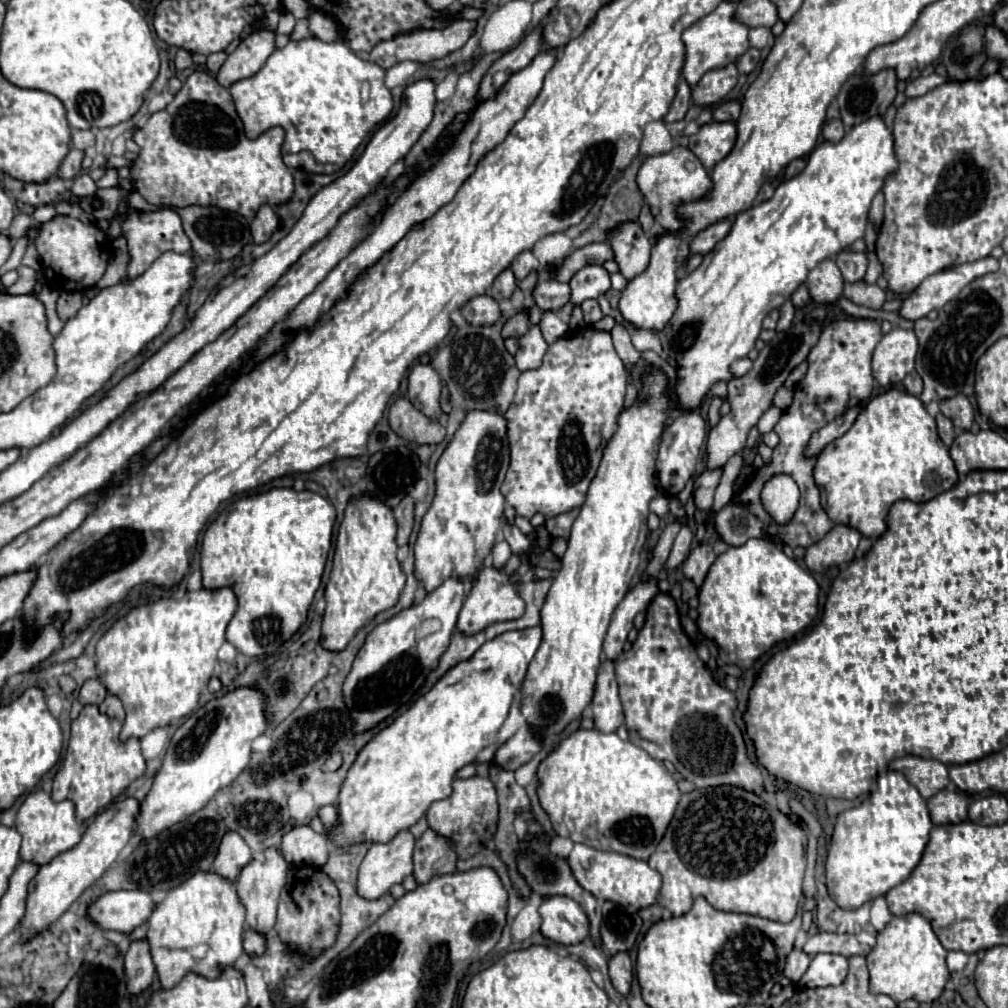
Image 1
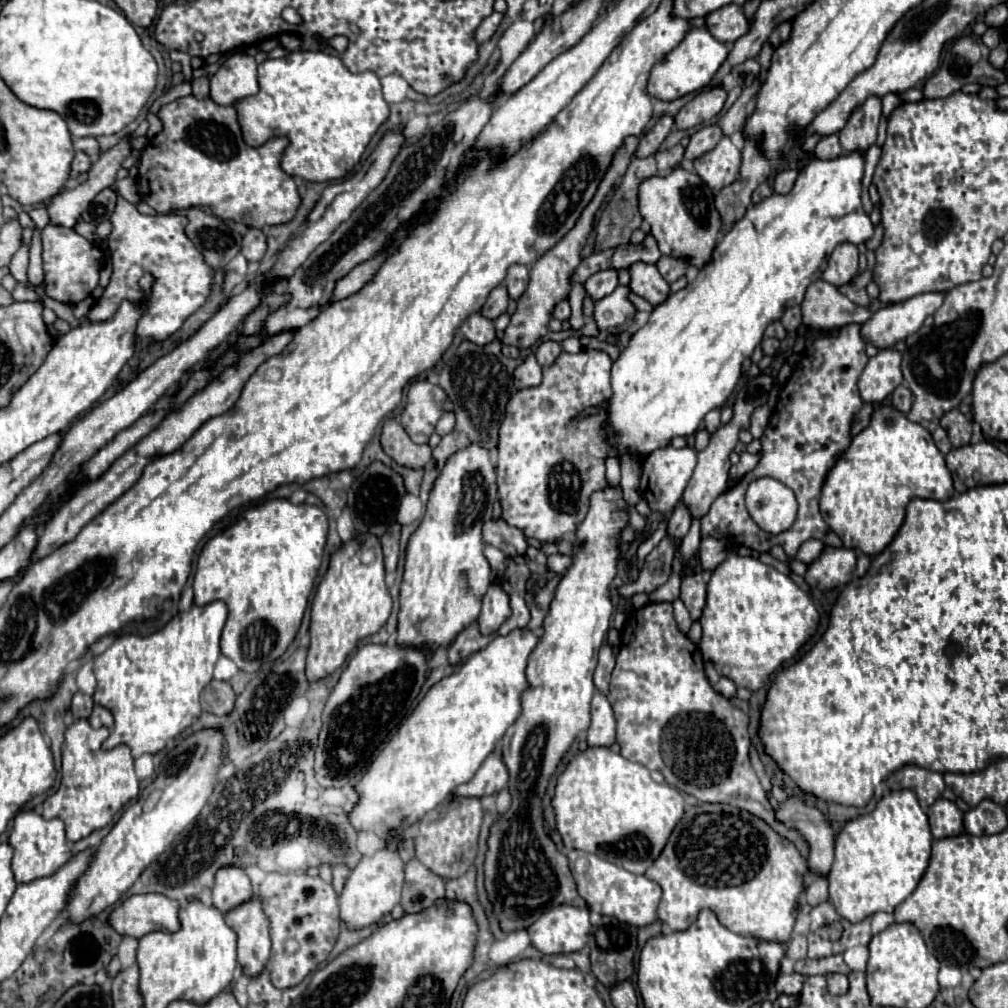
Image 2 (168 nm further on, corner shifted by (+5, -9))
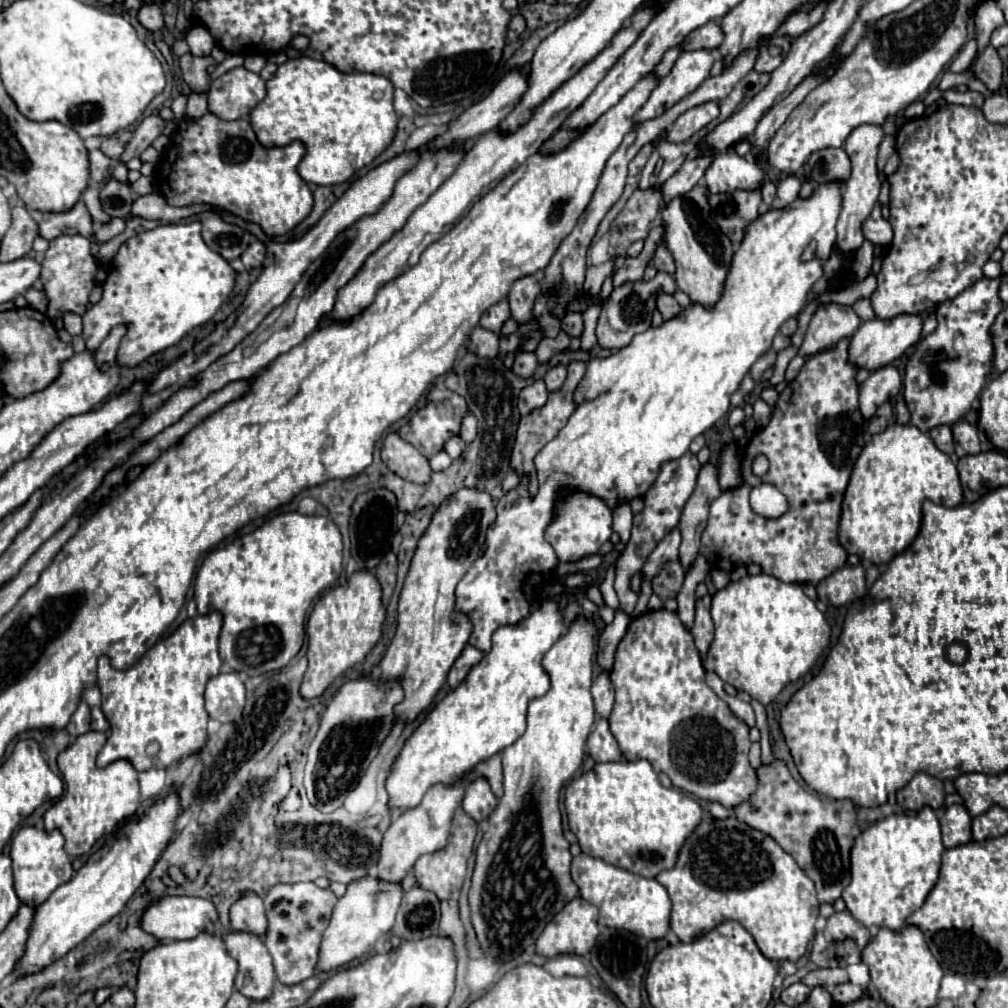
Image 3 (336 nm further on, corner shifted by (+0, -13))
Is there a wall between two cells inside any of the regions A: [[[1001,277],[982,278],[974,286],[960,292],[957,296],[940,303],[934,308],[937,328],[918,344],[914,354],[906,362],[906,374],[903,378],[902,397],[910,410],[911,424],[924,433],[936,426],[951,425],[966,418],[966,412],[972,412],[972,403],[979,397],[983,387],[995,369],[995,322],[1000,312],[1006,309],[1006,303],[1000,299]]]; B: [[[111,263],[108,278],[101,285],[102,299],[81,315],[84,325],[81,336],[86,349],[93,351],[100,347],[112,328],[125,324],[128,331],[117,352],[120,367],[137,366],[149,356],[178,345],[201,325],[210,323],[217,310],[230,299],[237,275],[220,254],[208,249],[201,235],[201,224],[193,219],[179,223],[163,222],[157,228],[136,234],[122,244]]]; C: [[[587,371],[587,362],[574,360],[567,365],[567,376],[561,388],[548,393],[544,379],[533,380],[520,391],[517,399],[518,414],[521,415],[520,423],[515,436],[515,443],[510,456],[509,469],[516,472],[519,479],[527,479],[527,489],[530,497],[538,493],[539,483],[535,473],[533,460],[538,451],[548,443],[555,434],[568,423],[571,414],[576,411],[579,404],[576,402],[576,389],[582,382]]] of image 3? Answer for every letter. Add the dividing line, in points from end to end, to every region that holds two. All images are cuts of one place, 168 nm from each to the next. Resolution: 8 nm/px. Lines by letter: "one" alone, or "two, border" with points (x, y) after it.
A: one
B: one
C: two, border (548, 393), (546, 400), (540, 407), (535, 407), (521, 416)

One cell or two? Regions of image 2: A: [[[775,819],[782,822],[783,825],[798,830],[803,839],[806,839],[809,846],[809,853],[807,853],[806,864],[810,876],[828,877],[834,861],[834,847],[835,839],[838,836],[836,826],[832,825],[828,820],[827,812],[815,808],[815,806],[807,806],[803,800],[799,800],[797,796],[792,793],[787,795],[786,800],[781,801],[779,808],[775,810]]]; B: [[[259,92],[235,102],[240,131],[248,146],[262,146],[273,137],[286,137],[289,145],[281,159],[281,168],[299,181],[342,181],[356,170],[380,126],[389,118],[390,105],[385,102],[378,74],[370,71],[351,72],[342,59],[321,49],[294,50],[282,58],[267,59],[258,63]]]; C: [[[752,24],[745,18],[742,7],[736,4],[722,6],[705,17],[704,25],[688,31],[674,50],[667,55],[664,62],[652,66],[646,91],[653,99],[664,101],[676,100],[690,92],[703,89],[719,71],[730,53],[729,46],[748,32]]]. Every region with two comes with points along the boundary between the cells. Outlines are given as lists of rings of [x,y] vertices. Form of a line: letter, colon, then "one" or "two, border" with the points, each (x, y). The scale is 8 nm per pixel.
A: one
B: one
C: two, border (705, 25), (715, 38), (723, 41), (728, 46)

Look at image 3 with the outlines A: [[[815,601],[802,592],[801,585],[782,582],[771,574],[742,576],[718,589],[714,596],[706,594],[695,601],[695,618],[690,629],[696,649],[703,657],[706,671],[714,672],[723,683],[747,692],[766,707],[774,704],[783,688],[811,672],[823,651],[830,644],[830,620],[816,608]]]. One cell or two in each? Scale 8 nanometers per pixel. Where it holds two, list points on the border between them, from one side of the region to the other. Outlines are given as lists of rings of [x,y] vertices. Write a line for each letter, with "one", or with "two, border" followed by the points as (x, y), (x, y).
A: two, border (711, 597), (710, 617), (713, 625), (713, 634), (704, 658)

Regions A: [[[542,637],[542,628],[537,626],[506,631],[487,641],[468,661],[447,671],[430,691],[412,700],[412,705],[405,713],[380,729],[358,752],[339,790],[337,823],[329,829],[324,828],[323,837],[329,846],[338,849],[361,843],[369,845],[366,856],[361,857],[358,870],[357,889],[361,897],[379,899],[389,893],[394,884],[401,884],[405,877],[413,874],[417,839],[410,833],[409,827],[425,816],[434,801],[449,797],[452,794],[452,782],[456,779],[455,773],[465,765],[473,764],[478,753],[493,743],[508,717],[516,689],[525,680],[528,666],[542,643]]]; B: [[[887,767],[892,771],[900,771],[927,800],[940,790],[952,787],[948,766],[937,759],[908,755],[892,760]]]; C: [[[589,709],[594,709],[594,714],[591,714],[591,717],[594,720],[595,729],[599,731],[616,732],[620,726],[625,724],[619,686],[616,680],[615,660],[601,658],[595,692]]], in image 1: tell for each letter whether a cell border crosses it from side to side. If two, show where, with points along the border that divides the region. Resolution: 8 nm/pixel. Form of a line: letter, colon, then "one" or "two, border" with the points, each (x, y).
A: two, border (408, 830), (400, 830), (387, 842), (372, 842), (369, 845)
B: one
C: one

